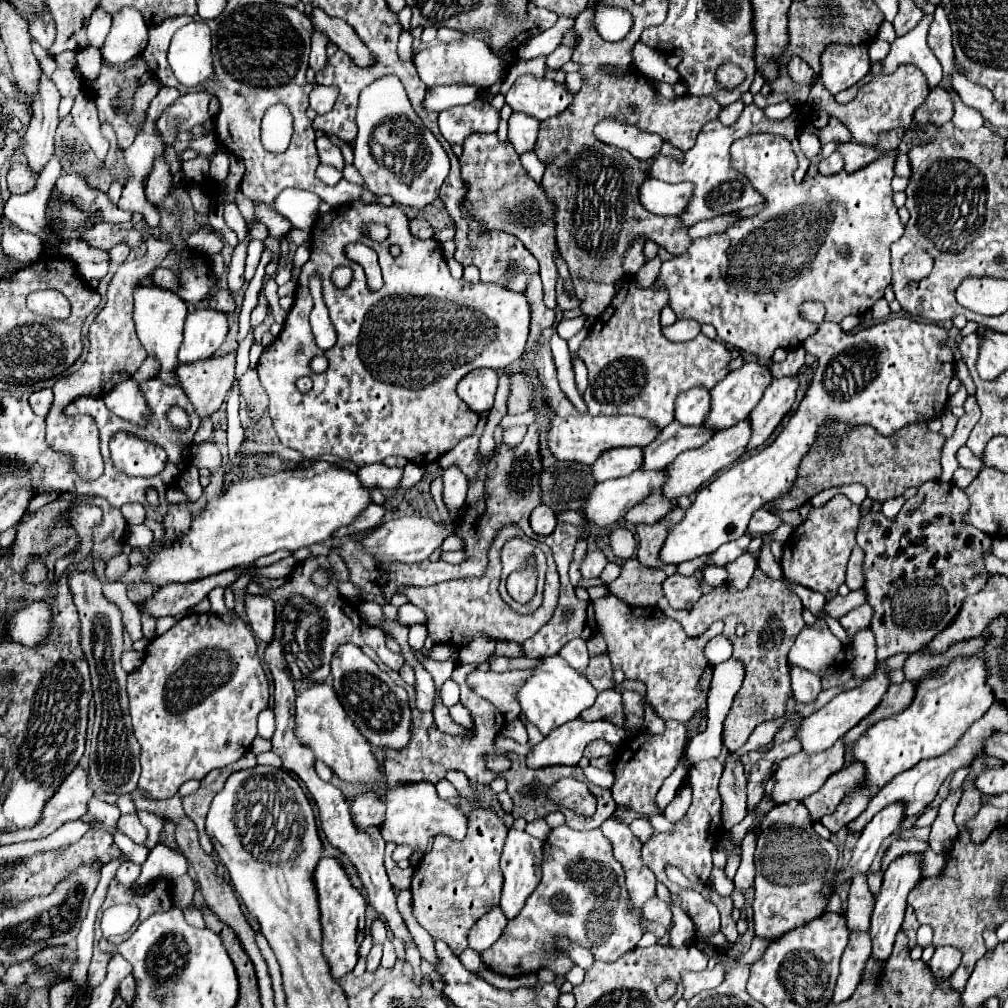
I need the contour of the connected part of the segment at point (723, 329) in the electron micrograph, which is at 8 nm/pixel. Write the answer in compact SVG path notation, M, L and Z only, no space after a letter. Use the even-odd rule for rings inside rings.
M747 134L745 138L735 140L731 156L737 172L753 180L755 190L765 196L767 208L753 218L743 218L719 236L693 240L685 254L661 264L653 286L663 288L669 294L667 306L675 310L677 318L713 324L717 328L717 336L725 344L769 360L775 348L797 348L817 332L819 324L801 316L803 302L823 300L827 310L825 320L841 322L849 314L865 314L875 300L883 296L883 290L891 282L891 244L903 236L903 226L899 222L897 208L893 206L891 190L895 156L883 156L855 174L847 174L845 170L835 176L817 174L801 184L793 182L797 158L791 142L783 136ZM841 246L849 248L847 256L839 252ZM739 292L741 300L735 300Z

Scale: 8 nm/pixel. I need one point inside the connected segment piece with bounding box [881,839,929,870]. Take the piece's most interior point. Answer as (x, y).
(898, 846)

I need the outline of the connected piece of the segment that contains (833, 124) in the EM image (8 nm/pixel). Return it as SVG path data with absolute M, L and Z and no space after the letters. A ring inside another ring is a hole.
M831 116L829 122L827 122L827 126L821 128L819 138L821 138L823 144L834 141L847 142L847 140L853 140L851 134L849 134L849 130L847 130L847 126L843 126L843 124L839 122L839 118L835 118L835 116Z

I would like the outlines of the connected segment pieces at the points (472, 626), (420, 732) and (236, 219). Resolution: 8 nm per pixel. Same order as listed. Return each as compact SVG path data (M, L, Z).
M505 524L497 530L493 544L489 546L487 552L487 568L483 572L483 576L475 578L457 578L457 580L447 580L441 584L433 584L433 586L401 586L397 590L397 594L403 594L409 598L411 604L415 604L417 608L421 608L427 614L427 628L429 628L429 638L435 644L449 644L449 646L467 646L477 634L485 634L491 640L503 640L503 642L515 642L515 644L523 644L527 638L531 638L543 624L547 624L547 620L553 616L553 610L557 606L557 594L559 594L559 576L555 570L555 562L553 562L553 554L551 548L547 548L545 544L541 544L541 550L547 556L547 584L545 584L545 596L543 596L543 604L533 612L533 614L519 614L515 610L509 608L509 604L503 602L501 594L499 594L499 576L501 576L501 560L499 560L499 550L503 546L505 540L509 538L525 538L523 530L517 524Z
M456 664L452 679L460 686L460 702L470 711L471 718L473 718L473 730L471 730L471 736L451 736L451 734L445 734L445 732L439 732L439 728L435 726L432 712L425 712L421 714L431 714L431 716L413 716L411 718L411 740L409 744L403 748L403 750L395 750L395 748L385 748L385 754L383 754L383 764L385 764L385 774L389 776L389 784L399 784L399 782L419 782L419 780L427 780L427 782L437 782L441 778L445 778L445 772L449 768L457 768L461 772L465 772L465 776L469 780L475 780L475 782L485 782L489 784L497 774L491 772L487 766L485 766L485 754L495 754L498 752L493 747L493 743L497 735L501 732L505 725L505 716L493 706L489 704L487 700L479 698L471 688L469 688L467 682L465 682L465 674L469 674L477 668L477 664Z
M225 202L223 218L225 218L225 224L237 234L239 242L243 242L243 240L247 238L247 222L245 222L245 218L241 216L241 212L237 210L235 202Z

